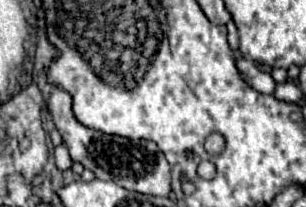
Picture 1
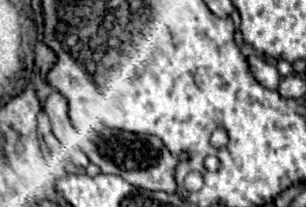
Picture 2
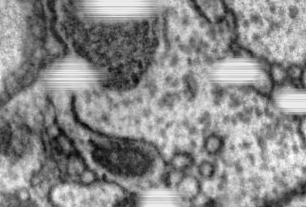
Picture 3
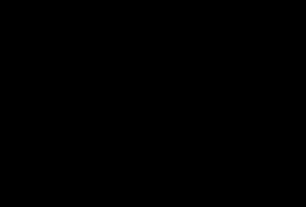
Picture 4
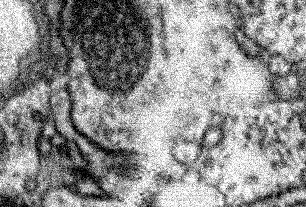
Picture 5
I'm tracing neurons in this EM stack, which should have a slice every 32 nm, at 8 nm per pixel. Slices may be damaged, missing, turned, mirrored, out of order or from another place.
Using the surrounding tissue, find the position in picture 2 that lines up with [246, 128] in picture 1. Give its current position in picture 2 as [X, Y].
[251, 122]

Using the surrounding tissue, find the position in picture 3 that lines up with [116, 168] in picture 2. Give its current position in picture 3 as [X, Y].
[111, 174]

